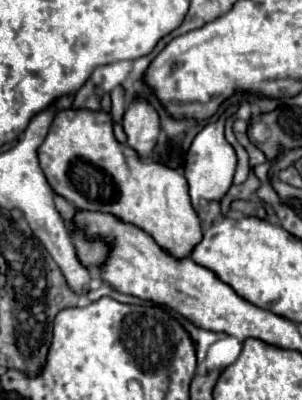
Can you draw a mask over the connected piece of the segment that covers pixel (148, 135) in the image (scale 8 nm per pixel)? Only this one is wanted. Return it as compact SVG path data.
M134 98L124 112L122 126L128 136L128 146L142 158L148 158L160 132L160 118L154 106L144 98Z

